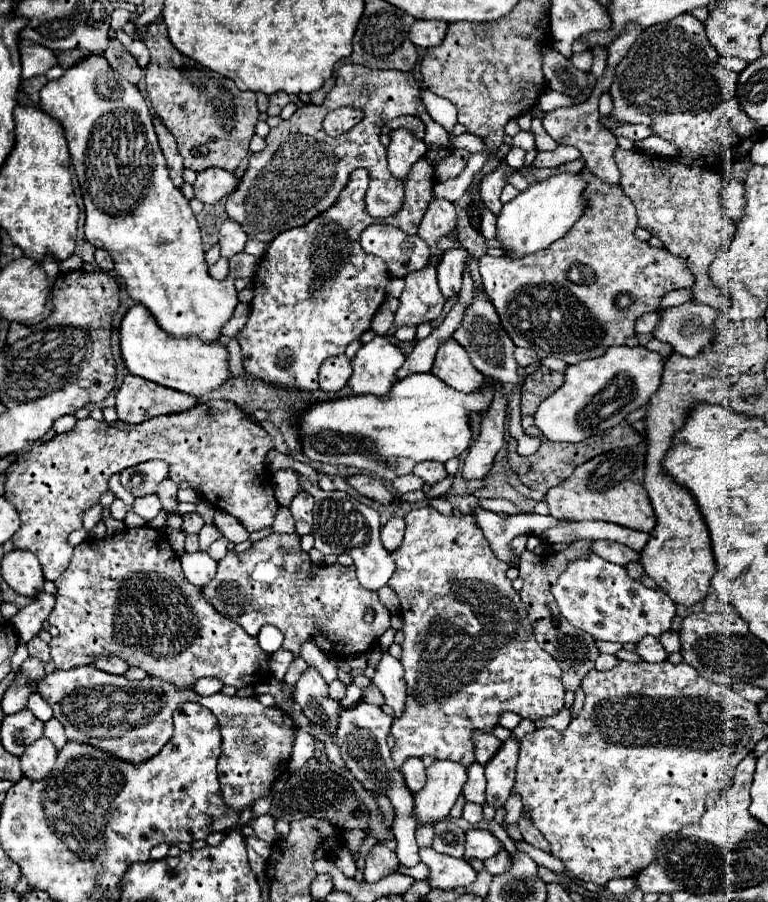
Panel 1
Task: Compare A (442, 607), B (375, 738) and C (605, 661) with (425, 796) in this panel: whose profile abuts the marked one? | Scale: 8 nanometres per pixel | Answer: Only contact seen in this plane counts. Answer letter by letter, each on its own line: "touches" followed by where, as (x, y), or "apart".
A: touches (454, 761)
B: touches (413, 811)
C: apart

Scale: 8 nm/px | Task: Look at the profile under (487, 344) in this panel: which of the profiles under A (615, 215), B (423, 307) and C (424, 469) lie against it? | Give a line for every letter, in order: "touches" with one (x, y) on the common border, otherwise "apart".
A: touches (501, 323)
B: apart
C: apart

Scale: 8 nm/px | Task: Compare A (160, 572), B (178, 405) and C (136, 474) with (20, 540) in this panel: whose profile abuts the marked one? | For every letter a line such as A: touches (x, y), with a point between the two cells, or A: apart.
A: touches (67, 566)
B: touches (159, 415)
C: touches (150, 460)

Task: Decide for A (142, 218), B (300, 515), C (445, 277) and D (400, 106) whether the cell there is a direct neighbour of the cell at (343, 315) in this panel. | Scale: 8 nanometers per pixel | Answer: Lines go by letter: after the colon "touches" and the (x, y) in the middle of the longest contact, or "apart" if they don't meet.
A: touches (257, 268)
B: apart
C: apart
D: touches (335, 201)

